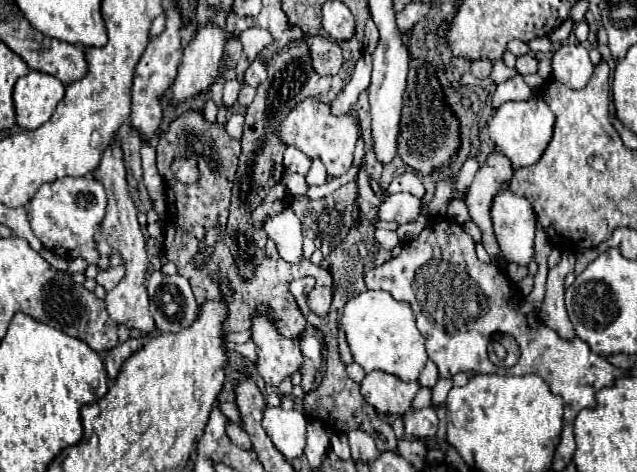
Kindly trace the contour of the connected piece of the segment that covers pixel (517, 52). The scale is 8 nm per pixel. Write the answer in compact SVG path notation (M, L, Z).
M509 41L509 45L507 45L507 49L515 55L515 57L521 57L521 55L529 55L529 57L535 57L535 53L529 49L529 45L527 43L523 43L523 41Z

